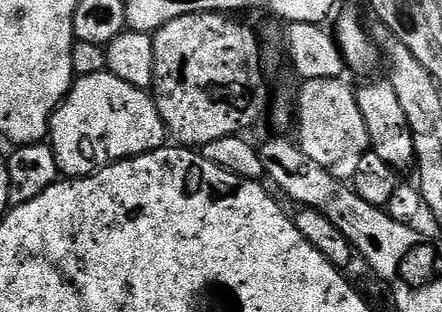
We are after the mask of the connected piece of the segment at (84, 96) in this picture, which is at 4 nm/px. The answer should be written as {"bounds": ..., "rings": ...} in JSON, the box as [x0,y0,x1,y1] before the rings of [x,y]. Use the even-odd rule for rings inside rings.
{"bounds":[47,70,170,178],"rings":[[[101,70],[73,83],[67,98],[52,115],[47,139],[61,173],[68,178],[79,178],[92,176],[120,160],[163,148],[170,137],[155,99],[145,89],[130,86],[130,82],[122,82],[114,73]]]}

